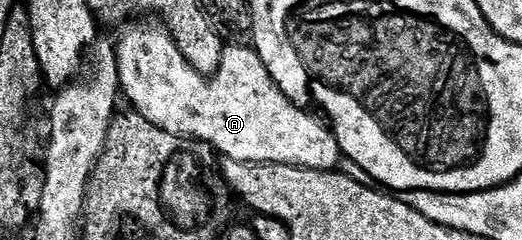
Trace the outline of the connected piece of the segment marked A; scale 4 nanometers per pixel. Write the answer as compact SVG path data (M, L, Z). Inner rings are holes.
M141 18L126 23L122 27L123 32L119 38L119 42L116 42L115 44L120 89L122 90L124 97L127 96L130 101L128 103L136 109L143 118L147 118L151 124L155 124L159 129L170 132L170 134L175 134L177 137L201 140L205 143L209 143L222 157L233 162L282 163L285 166L303 167L307 170L336 171L338 169L339 164L337 164L337 161L342 161L343 155L341 152L341 145L337 143L337 135L333 133L328 125L323 126L315 117L309 115L309 112L306 109L303 109L290 101L286 94L278 88L277 84L275 84L274 78L269 71L267 71L267 66L263 64L262 58L258 56L256 50L251 46L245 44L226 45L224 54L220 60L220 67L214 75L208 78L206 75L199 73L199 71L186 60L186 57L183 56L182 50L179 48L176 40L173 38L173 34L170 33L167 26L151 18L148 18L149 20L143 19L144 18Z

